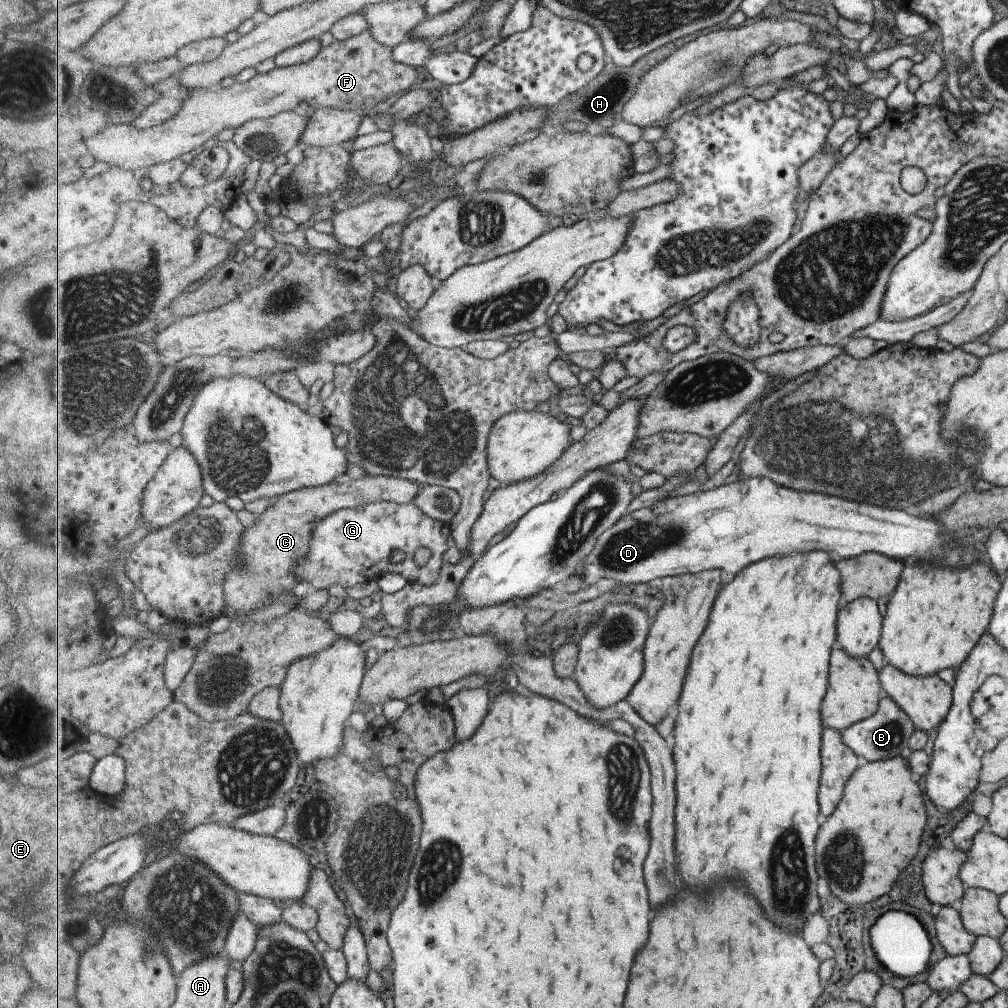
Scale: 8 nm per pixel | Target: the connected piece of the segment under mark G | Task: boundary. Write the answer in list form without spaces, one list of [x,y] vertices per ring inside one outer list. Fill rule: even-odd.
[[[381,500],[366,506],[341,508],[341,510],[333,512],[330,516],[325,516],[315,526],[315,531],[311,534],[311,550],[307,552],[305,558],[301,558],[299,563],[295,564],[295,576],[297,576],[297,580],[306,581],[312,590],[327,590],[333,584],[348,587],[364,581],[376,581],[386,573],[401,574],[411,584],[420,583],[430,586],[442,574],[443,564],[445,563],[443,556],[446,555],[449,549],[449,537],[451,536],[452,527],[449,523],[436,520],[433,516],[429,516],[415,502],[395,503]],[[419,548],[429,549],[432,554],[431,558],[422,566],[415,564],[415,552]],[[395,550],[403,550],[406,555],[405,559],[398,565],[391,562],[391,556],[393,556]]]

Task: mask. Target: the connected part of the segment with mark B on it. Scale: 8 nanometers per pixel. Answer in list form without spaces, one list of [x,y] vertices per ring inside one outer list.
[[[882,695],[878,704],[878,711],[874,715],[861,720],[859,723],[851,724],[851,727],[841,732],[842,741],[845,742],[847,748],[851,752],[855,752],[855,755],[859,756],[864,762],[887,760],[887,758],[900,755],[901,750],[907,747],[909,736],[914,732],[911,720],[887,695]]]

